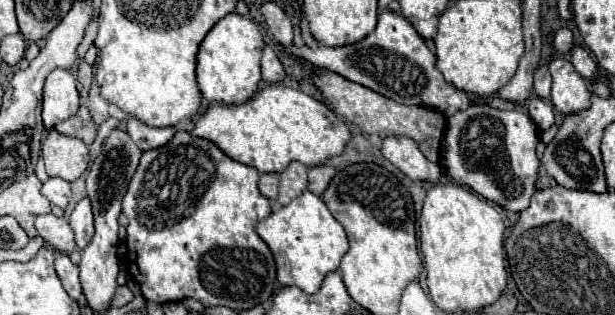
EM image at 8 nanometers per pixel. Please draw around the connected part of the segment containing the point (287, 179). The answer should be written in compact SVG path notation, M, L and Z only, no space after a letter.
M289 163L289 167L281 173L279 183L279 205L287 205L291 199L299 197L307 189L307 167L303 163Z

